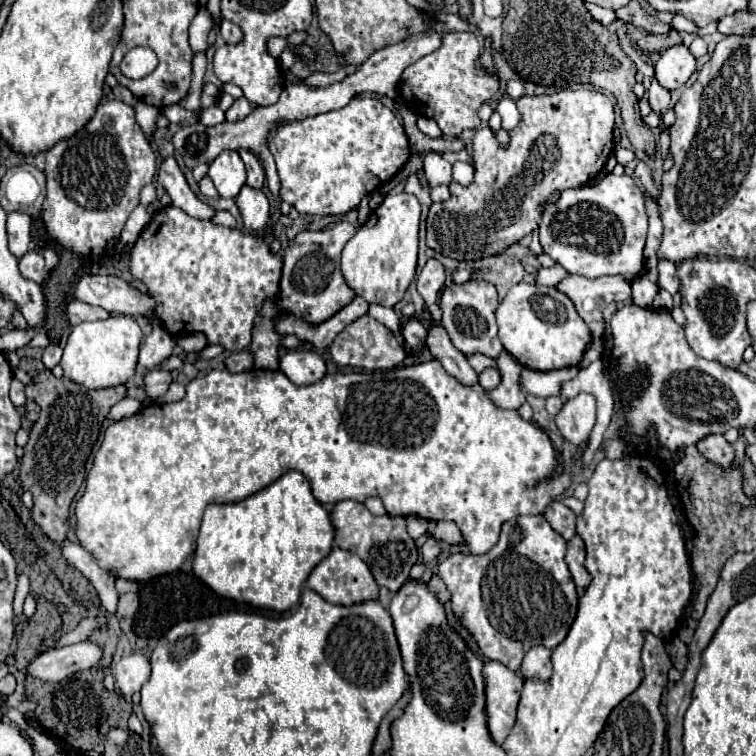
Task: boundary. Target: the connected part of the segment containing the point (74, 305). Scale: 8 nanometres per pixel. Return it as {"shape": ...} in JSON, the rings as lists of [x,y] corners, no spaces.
{"shape":[[[68,301],[68,321],[70,325],[80,325],[82,321],[96,321],[96,319],[106,319],[110,313],[100,309],[100,307],[92,307],[86,305],[82,301]]]}

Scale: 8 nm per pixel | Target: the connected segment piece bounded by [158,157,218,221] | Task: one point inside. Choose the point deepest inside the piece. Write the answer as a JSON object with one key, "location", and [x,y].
{"location":[170,177]}

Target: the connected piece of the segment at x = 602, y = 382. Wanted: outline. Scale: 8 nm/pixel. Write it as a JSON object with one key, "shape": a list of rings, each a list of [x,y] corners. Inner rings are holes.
{"shape":[[[602,359],[584,367],[572,381],[564,381],[564,385],[560,385],[560,399],[566,401],[566,399],[570,399],[582,391],[592,393],[597,402],[597,422],[590,435],[590,443],[584,451],[584,465],[588,465],[592,461],[594,453],[598,451],[602,437],[604,437],[604,431],[608,429],[612,413],[614,413],[612,383],[610,383],[608,375],[604,373],[604,361]]]}

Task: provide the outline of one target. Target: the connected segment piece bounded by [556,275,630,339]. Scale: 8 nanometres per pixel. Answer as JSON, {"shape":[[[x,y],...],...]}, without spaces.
{"shape":[[[566,275],[556,285],[556,289],[572,299],[578,315],[588,323],[596,339],[602,339],[604,335],[604,319],[602,319],[604,307],[612,301],[630,299],[630,283],[626,283],[620,275],[598,279],[588,279],[582,275]]]}

